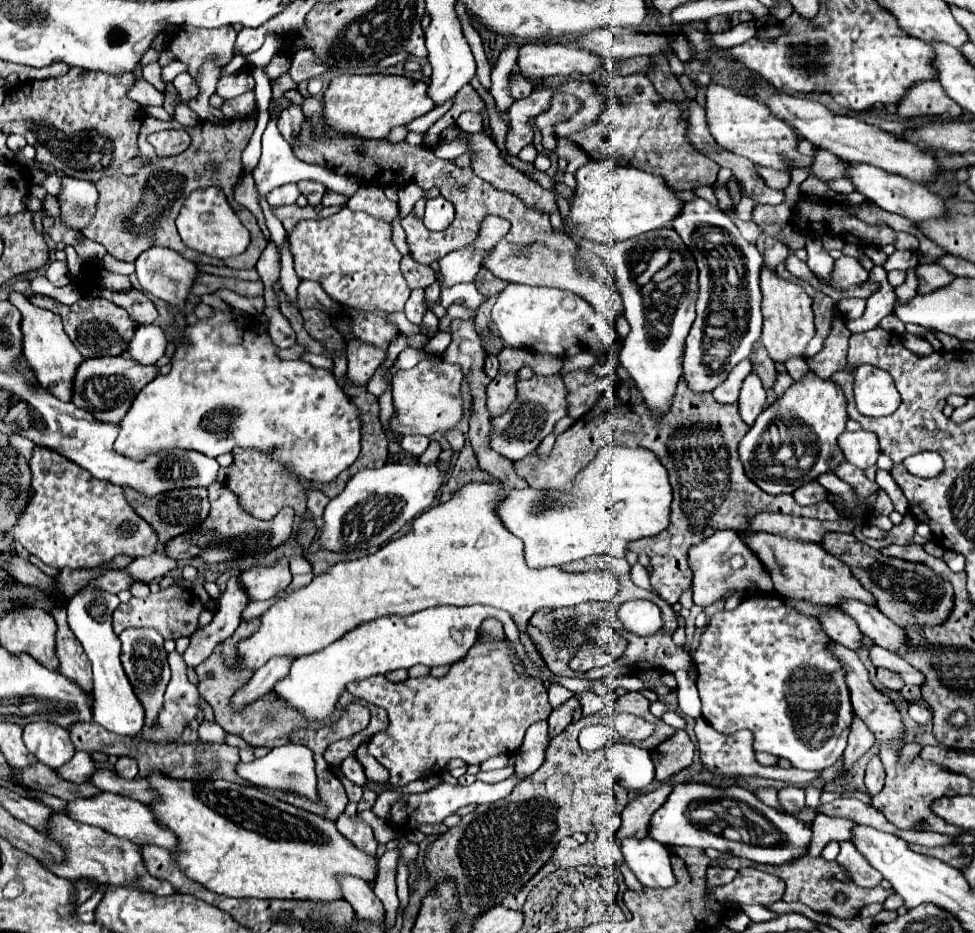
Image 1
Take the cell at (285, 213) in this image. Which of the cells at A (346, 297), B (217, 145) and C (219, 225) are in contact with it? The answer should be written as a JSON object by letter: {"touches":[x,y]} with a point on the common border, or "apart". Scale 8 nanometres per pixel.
{"A":{"touches":[314,219]},"B":"apart","C":"apart"}

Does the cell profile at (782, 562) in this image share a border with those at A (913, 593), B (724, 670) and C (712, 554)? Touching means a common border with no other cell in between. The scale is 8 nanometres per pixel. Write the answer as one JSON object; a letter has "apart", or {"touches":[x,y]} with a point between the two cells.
{"A":{"touches":[851,573]},"B":{"touches":[778,593]},"C":{"touches":[751,550]}}

